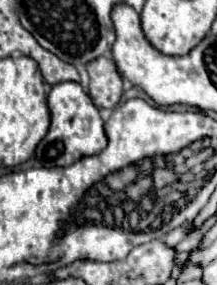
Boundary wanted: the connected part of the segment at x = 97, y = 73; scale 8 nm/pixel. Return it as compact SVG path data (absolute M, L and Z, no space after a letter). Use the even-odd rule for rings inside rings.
M97 57L85 67L89 75L89 97L97 107L113 109L123 93L123 79L111 57Z

